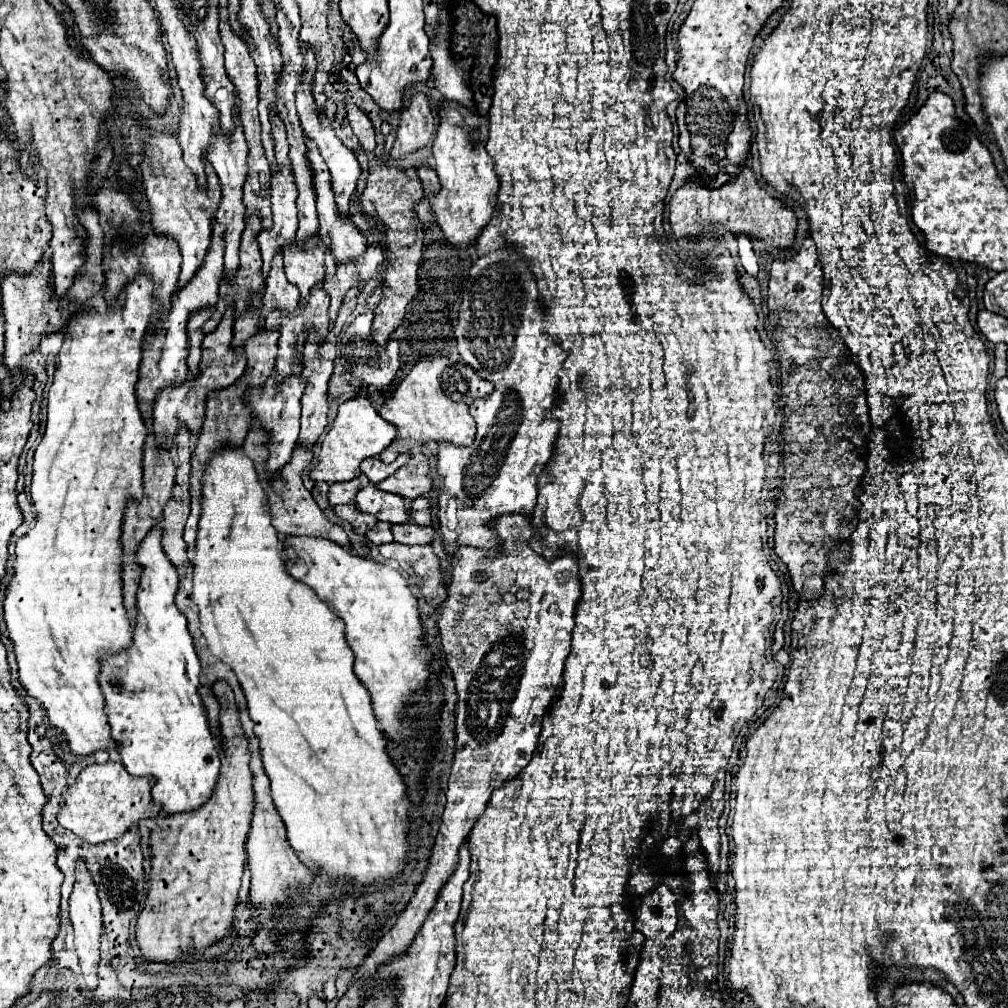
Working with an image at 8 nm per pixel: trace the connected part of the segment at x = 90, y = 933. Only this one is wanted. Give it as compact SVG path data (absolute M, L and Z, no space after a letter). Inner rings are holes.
M78 863L76 867L76 883L74 891L70 895L70 921L74 927L74 937L76 937L76 953L80 957L80 967L84 971L84 979L88 989L94 989L98 983L98 963L100 963L100 929L102 929L102 911L100 911L100 899L96 895L96 885L84 867L84 863Z

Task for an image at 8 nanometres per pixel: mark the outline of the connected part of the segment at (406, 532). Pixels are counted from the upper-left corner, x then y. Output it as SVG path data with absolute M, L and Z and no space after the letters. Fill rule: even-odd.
M400 523L400 525L392 527L392 535L394 535L396 543L422 545L422 543L432 543L434 529L422 527L422 525L412 525L412 523Z

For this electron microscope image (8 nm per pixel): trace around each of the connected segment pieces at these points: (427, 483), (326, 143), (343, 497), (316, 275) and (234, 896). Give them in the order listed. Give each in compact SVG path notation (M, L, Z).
M412 453L408 463L400 467L392 477L384 479L376 485L382 491L398 493L406 499L416 499L432 491L432 479L430 479L430 461L424 453Z
M310 51L308 59L304 61L304 77L302 77L302 85L296 89L296 109L298 109L298 115L300 115L300 123L304 127L304 133L308 139L312 139L316 143L316 147L320 149L320 155L324 157L326 165L328 165L328 171L330 171L330 179L332 179L332 191L334 191L334 199L336 199L336 207L338 207L338 213L340 217L348 217L348 203L350 203L350 197L356 189L356 181L360 177L360 165L354 157L354 153L342 145L342 141L336 137L334 129L332 127L324 127L318 119L318 107L314 103L314 95L312 95L312 85L314 85L314 73L316 73L316 55L314 51Z
M364 475L352 479L352 481L348 481L348 483L332 483L332 485L330 485L330 493L328 493L328 501L330 501L332 505L338 505L338 503L354 503L356 493L358 493L362 487L366 487L368 483L370 483L370 481L368 481L368 477L364 477Z
M320 237L308 241L302 249L292 243L284 253L286 277L300 289L300 305L308 301L310 291L326 279L324 273L324 245Z
M226 681L214 683L214 693L220 701L220 727L224 737L224 749L220 751L222 769L214 789L212 799L196 811L176 813L168 817L158 817L158 827L150 835L152 843L152 873L150 873L150 891L142 913L136 923L136 943L146 961L172 963L178 961L188 951L200 951L222 941L232 927L234 909L238 903L240 879L244 871L244 843L252 823L254 793L252 793L252 769L250 769L250 749L248 739L244 737L242 723L238 717L238 707L234 693Z

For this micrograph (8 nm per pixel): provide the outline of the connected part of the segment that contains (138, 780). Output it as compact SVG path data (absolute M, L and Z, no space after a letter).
M106 761L102 765L88 765L76 777L76 783L64 793L66 805L58 815L58 823L88 843L118 839L134 823L142 819L152 819L160 813L160 807L152 803L150 789L150 777L130 775L122 763Z

